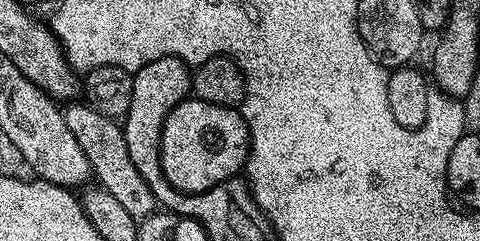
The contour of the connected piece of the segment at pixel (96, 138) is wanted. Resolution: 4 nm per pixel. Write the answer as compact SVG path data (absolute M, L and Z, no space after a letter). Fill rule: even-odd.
M76 103L63 106L66 127L70 127L74 139L78 139L78 147L82 147L92 168L92 177L100 180L97 181L99 188L110 191L110 195L114 195L114 199L118 199L118 203L125 211L130 211L132 217L143 219L153 216L158 209L157 199L150 187L146 187L146 179L138 175L138 167L134 167L130 159L130 151L126 151L123 128L113 118L94 111L87 103L72 104Z

